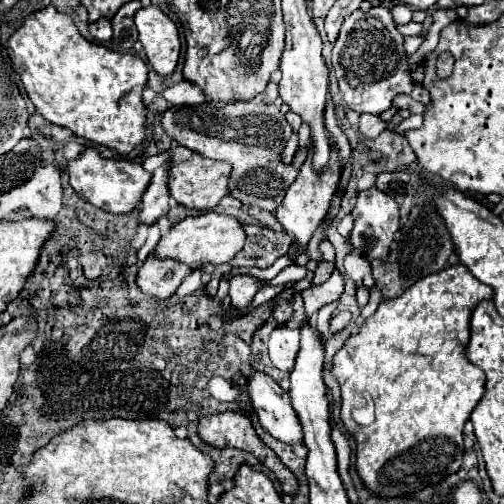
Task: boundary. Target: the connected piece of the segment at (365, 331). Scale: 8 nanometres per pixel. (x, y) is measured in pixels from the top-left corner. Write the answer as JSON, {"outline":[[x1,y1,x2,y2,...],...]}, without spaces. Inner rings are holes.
{"outline":[[462,263,446,267,440,273,420,279,398,299,384,299,376,313,334,355,332,373,342,389,340,419,358,443,356,469,372,493,382,497,408,497,414,491,440,483,460,469,464,455,462,431,482,399,486,383,484,371,466,357,470,317,474,307,484,299,494,299,494,293,468,267],[360,393,366,393,364,403,360,403]]}

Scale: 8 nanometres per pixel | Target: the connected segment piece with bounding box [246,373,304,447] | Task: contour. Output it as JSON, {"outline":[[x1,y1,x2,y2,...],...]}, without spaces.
{"outline":[[252,373,248,377,248,393,252,405,260,417,260,425,278,441,286,445,304,445,302,425,294,413,290,395,284,393,278,383,264,375]]}

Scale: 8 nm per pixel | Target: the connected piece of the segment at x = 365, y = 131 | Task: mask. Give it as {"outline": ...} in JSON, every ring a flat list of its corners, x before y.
{"outline":[[372,113,360,115,360,133,362,133,362,135,374,139,374,137,378,137,384,129,386,129,386,121,382,121,380,115,372,115]]}

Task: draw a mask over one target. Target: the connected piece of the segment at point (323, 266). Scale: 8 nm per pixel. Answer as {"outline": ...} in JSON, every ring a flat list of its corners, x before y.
{"outline":[[320,261,320,267,316,269,316,275,314,275,312,283,314,283,314,285,320,285,320,283,324,283,324,281,326,281,326,279,332,275,332,271,334,271,334,263]]}

